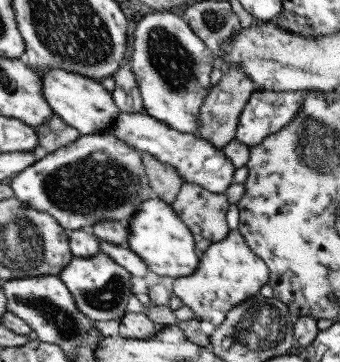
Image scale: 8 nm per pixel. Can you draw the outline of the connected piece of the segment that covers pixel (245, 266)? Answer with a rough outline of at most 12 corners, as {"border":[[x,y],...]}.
{"border":[[238,230],[172,281],[172,294],[213,326],[268,280]]}

